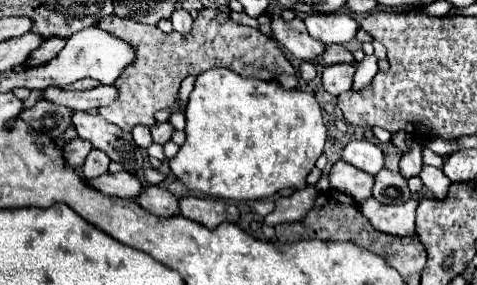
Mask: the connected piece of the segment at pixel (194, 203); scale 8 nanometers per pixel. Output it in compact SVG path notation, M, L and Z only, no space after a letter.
M178 197L180 215L198 221L210 229L218 227L222 221L236 223L240 217L240 211L236 205L226 201L214 201L214 199L200 199L200 197Z

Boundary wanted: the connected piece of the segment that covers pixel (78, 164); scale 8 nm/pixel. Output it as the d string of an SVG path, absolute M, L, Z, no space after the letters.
M76 137L76 139L68 141L68 143L64 145L64 149L62 149L62 151L64 151L64 161L66 161L66 165L72 167L72 169L82 169L84 159L86 159L86 155L90 153L90 149L92 149L92 143L86 141L86 139Z

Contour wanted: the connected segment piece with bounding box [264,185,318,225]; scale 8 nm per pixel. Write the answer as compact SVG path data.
M306 185L302 191L296 191L290 197L278 197L276 199L276 207L270 215L266 215L266 225L278 225L278 223L294 223L294 221L302 221L302 217L306 215L306 211L312 209L314 201L316 201L316 187L314 185Z

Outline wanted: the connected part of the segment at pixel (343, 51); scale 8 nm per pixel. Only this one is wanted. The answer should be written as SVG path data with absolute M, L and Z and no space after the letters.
M326 45L322 65L334 65L334 63L354 63L354 57L344 45Z

